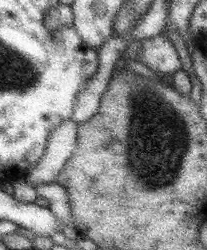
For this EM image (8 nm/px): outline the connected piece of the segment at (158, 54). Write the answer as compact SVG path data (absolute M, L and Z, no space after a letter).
M162 34L146 39L142 43L142 50L137 60L154 72L160 71L164 74L174 74L182 68L176 46Z

